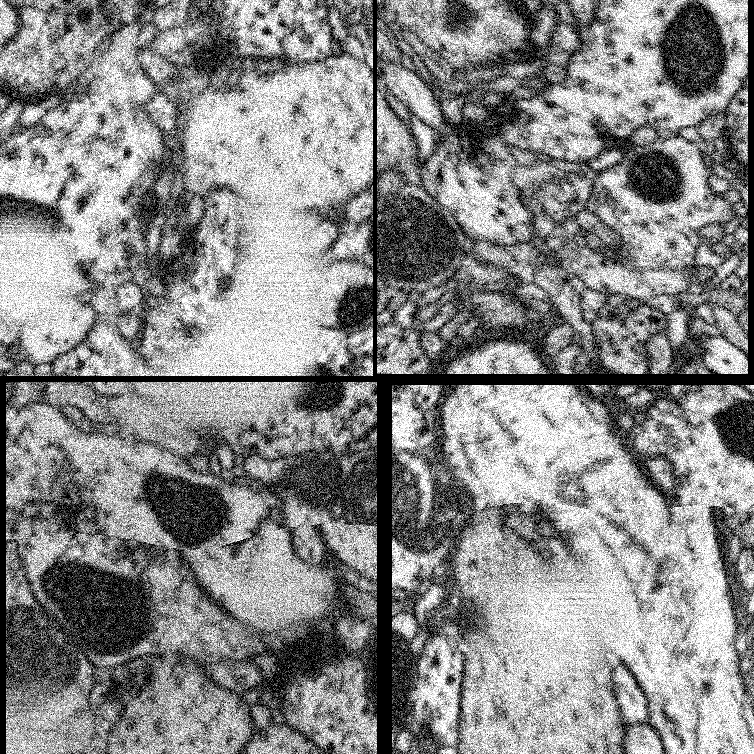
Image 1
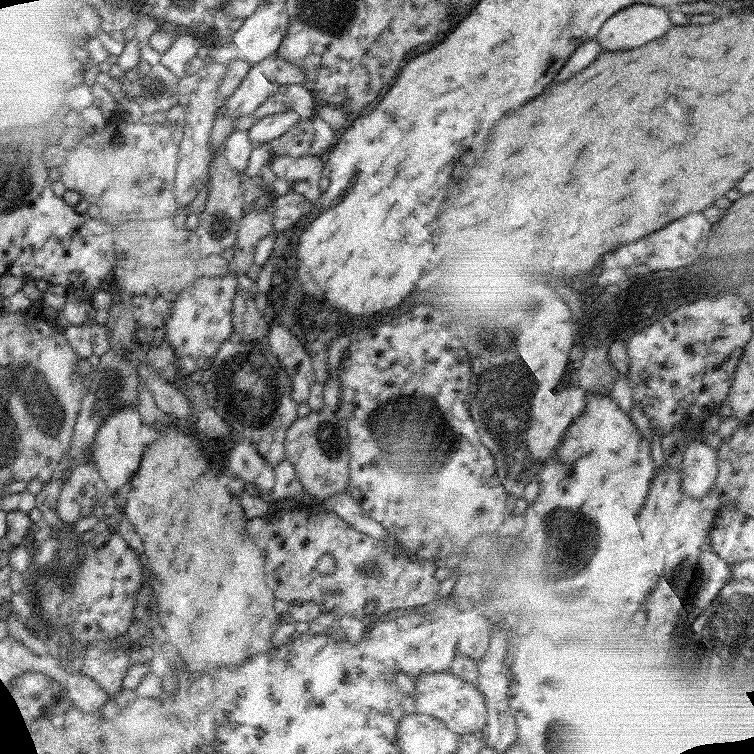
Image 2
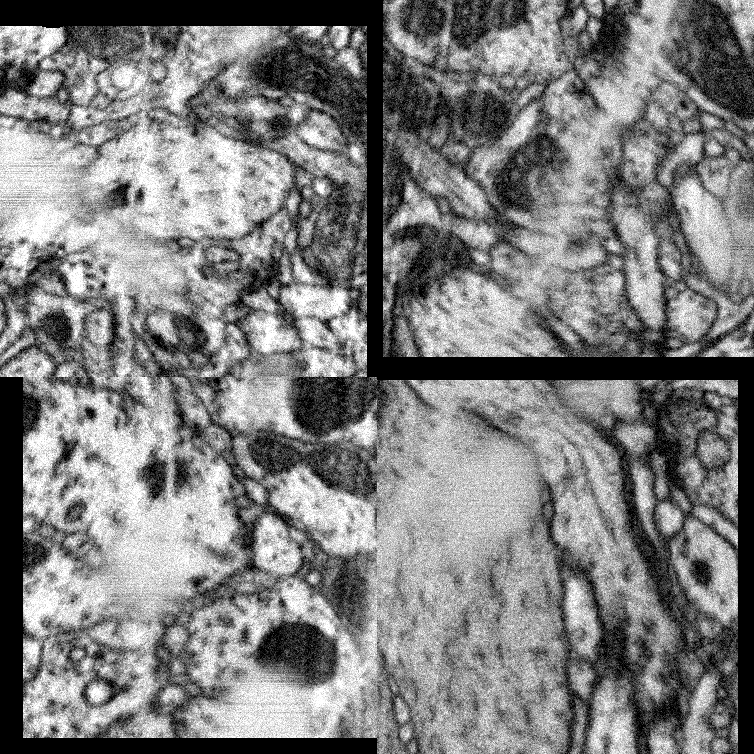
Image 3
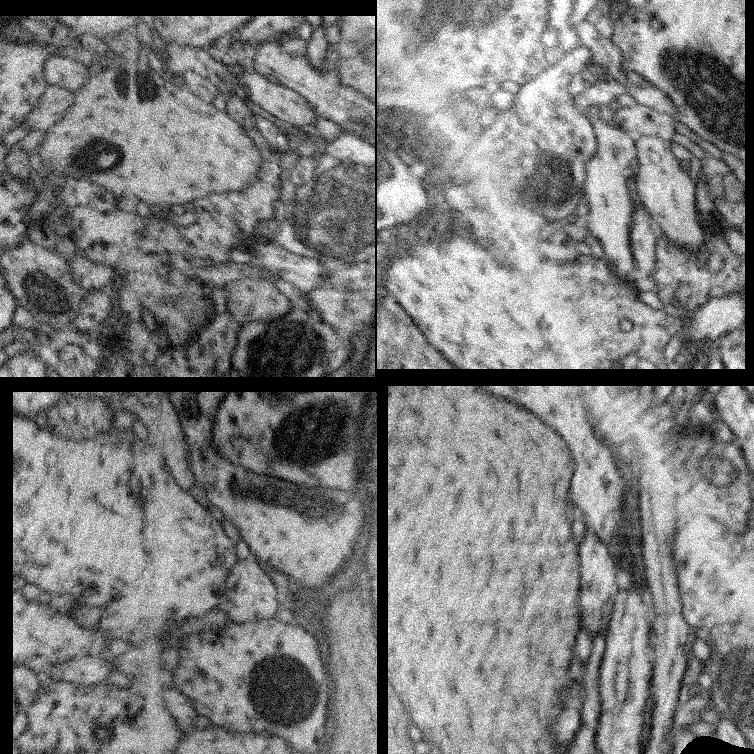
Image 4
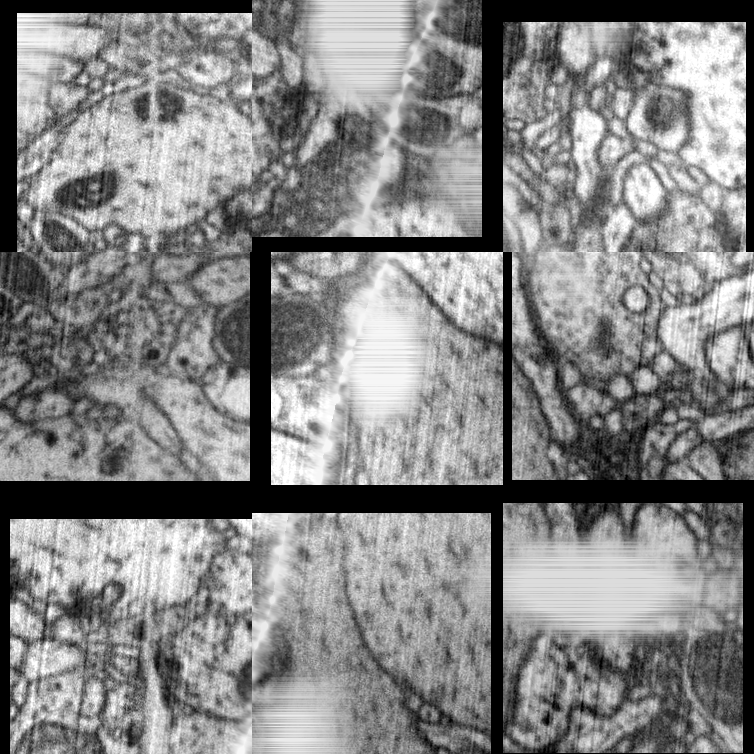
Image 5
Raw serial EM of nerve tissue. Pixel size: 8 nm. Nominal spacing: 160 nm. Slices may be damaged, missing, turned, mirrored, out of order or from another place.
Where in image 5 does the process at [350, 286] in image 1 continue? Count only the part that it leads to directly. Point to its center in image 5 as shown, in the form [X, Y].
[222, 281]

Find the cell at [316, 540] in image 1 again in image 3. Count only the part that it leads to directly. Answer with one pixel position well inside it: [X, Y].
[274, 550]

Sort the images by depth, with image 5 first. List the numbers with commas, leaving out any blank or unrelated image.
5, 4, 3, 2, 1

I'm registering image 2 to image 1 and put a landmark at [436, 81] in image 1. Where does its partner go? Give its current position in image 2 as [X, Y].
[92, 372]

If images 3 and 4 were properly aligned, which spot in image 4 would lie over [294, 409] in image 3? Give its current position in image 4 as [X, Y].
[281, 448]

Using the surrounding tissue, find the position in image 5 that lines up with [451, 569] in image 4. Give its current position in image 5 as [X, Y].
[423, 551]

